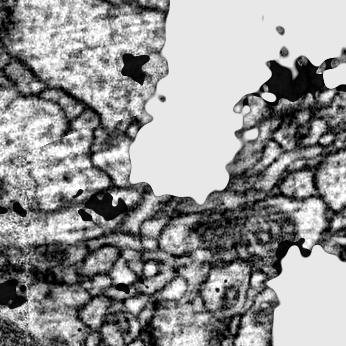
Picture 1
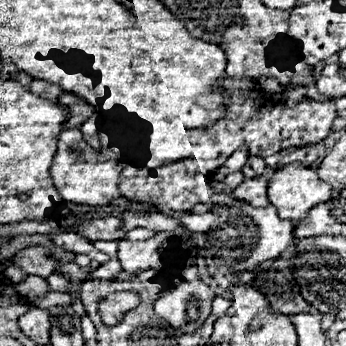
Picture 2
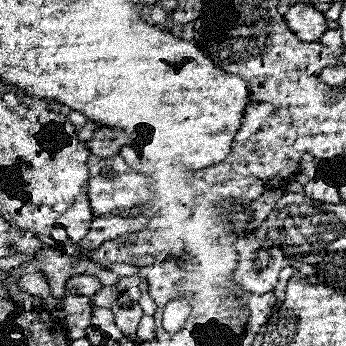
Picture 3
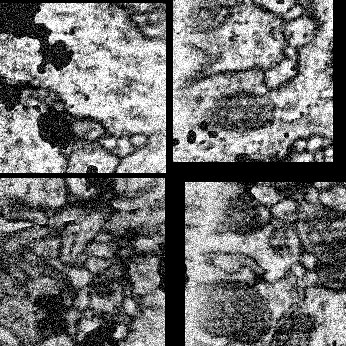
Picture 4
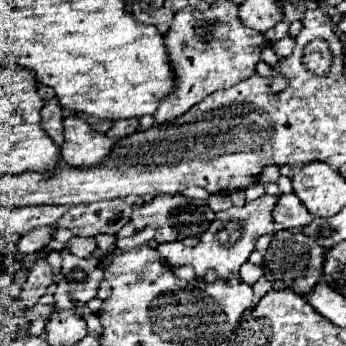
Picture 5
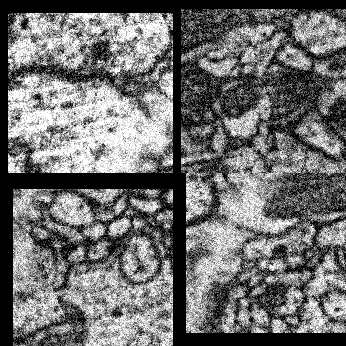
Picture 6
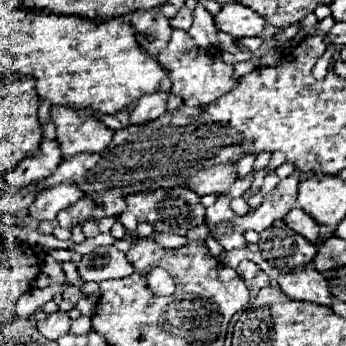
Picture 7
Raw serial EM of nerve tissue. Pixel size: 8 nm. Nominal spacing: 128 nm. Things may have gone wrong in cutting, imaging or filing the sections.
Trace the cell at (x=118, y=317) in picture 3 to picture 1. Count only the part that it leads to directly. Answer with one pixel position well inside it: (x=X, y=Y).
(x=122, y=328)

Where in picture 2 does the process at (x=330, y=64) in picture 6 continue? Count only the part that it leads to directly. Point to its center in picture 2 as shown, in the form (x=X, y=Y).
(x=229, y=238)

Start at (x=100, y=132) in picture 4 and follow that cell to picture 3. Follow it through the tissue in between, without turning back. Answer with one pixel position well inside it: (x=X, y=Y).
(x=108, y=141)

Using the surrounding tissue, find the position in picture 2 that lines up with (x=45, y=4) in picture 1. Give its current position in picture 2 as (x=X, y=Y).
(x=65, y=0)

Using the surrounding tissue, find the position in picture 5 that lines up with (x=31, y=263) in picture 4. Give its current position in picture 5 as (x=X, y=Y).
(x=6, y=266)

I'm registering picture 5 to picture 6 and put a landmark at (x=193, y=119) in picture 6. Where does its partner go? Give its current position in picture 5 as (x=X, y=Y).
(x=183, y=244)

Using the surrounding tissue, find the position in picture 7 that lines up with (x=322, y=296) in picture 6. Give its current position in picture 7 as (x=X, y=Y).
(x=133, y=269)

